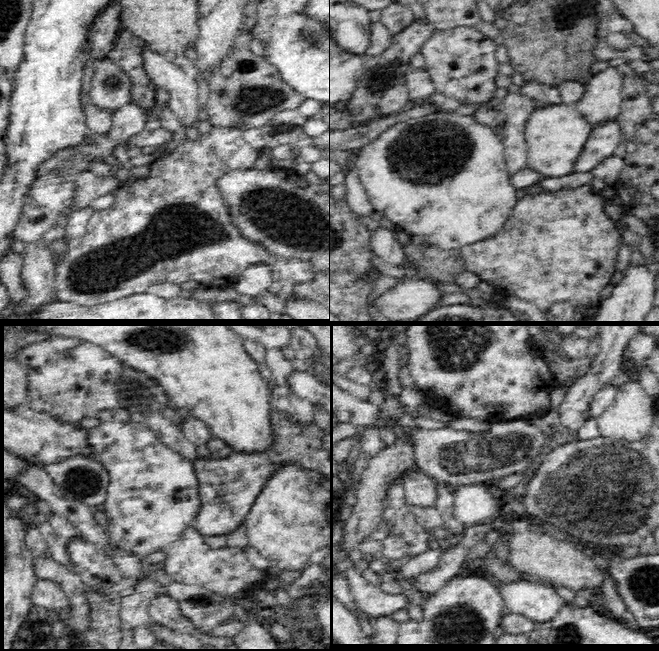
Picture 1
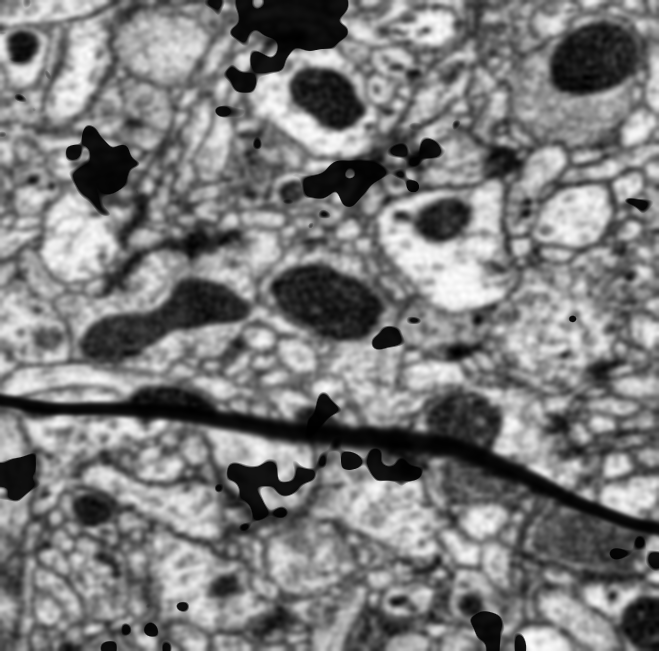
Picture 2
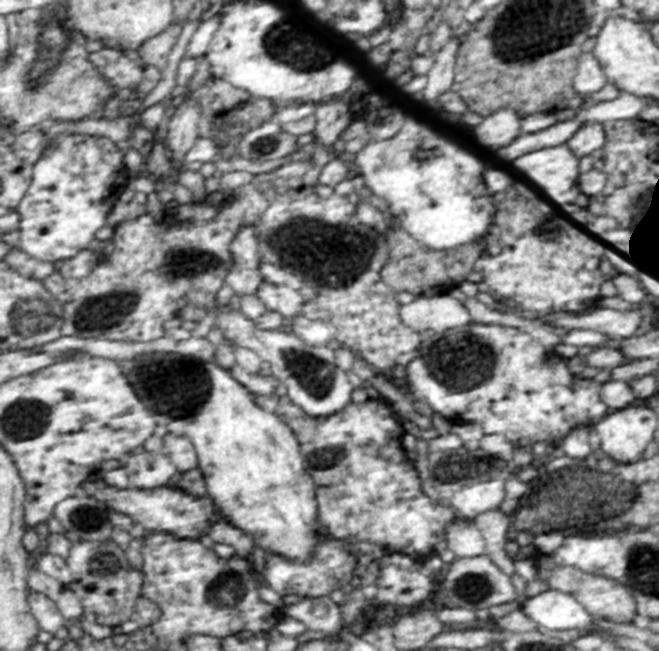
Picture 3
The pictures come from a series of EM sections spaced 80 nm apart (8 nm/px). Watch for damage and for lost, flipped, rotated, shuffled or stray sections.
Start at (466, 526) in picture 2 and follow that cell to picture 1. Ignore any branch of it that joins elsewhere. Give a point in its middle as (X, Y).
(474, 504)

